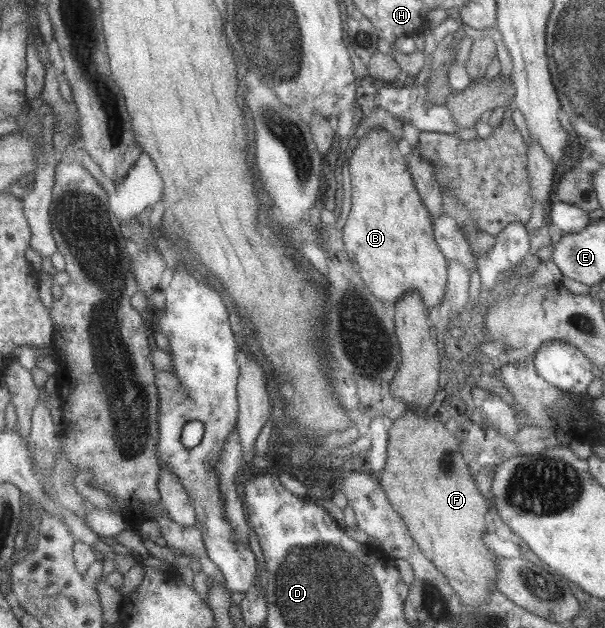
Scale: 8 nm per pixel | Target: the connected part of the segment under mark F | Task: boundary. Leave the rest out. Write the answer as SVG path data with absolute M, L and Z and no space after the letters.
M404 411L391 421L387 465L378 478L413 542L448 579L461 603L475 608L484 604L497 568L493 553L483 544L483 535L491 530L486 519L489 507L475 487L459 446L440 420Z

